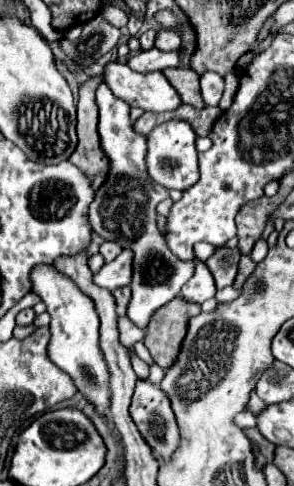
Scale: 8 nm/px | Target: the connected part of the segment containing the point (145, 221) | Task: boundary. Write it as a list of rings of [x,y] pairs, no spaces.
[[[101,83],[97,87],[95,103],[99,109],[99,145],[103,145],[103,153],[109,159],[109,173],[107,181],[103,181],[101,189],[95,191],[95,201],[89,205],[89,223],[91,229],[107,239],[121,243],[123,249],[133,251],[133,277],[131,277],[131,299],[127,305],[127,317],[139,327],[145,329],[151,315],[175,299],[181,287],[193,277],[195,263],[193,261],[179,261],[167,249],[167,241],[163,233],[157,229],[157,211],[155,207],[169,197],[169,191],[157,185],[147,175],[147,137],[133,129],[129,119],[129,105],[119,101],[111,89]]]

